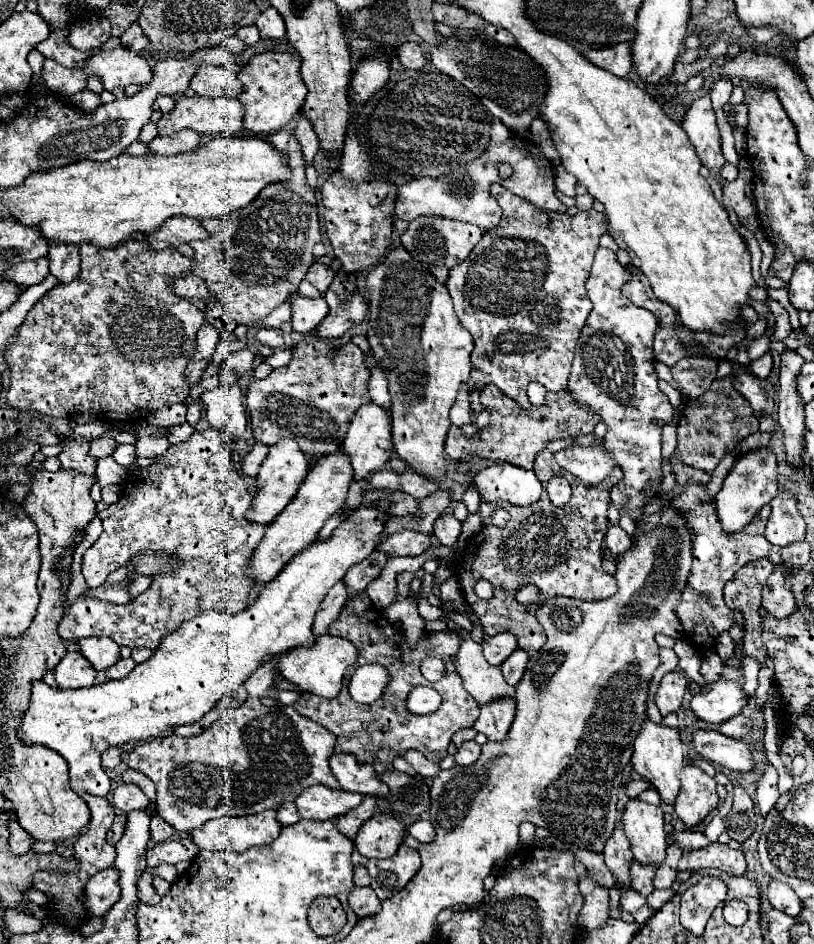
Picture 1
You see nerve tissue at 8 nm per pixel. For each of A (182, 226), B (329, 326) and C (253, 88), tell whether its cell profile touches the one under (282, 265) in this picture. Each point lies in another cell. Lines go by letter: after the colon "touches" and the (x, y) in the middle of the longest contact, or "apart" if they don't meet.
A: touches (204, 229)
B: apart
C: touches (279, 129)

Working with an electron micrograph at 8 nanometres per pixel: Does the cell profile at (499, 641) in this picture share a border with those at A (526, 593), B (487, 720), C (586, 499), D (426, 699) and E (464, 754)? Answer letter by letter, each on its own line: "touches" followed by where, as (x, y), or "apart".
A: apart
B: apart
C: touches (510, 633)
D: apart
E: apart

